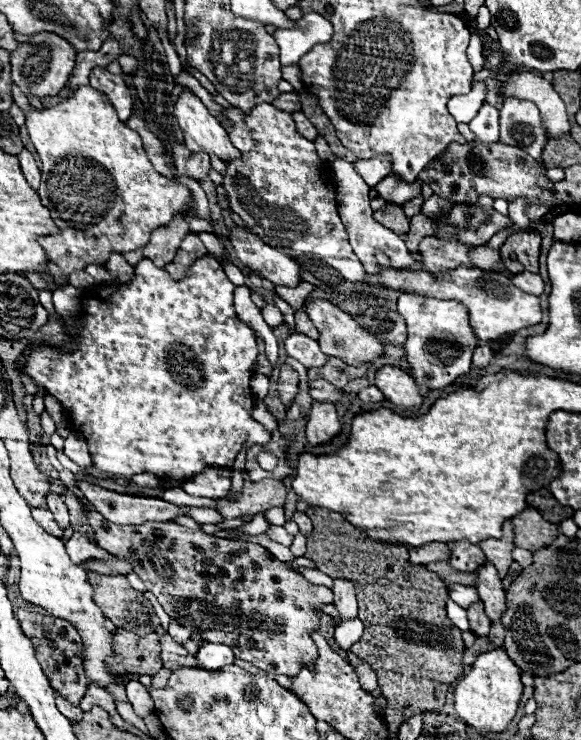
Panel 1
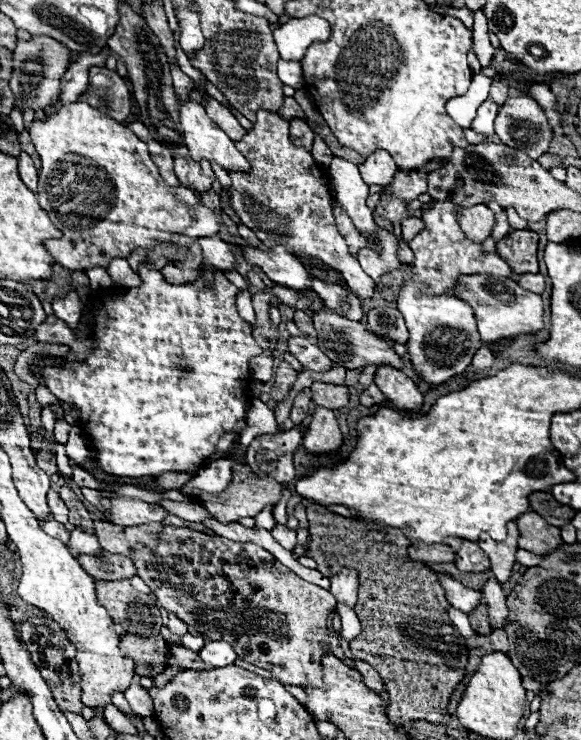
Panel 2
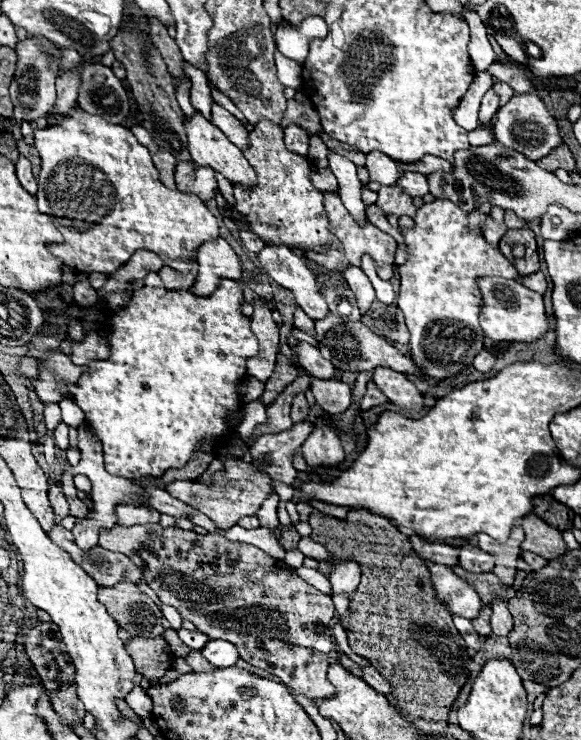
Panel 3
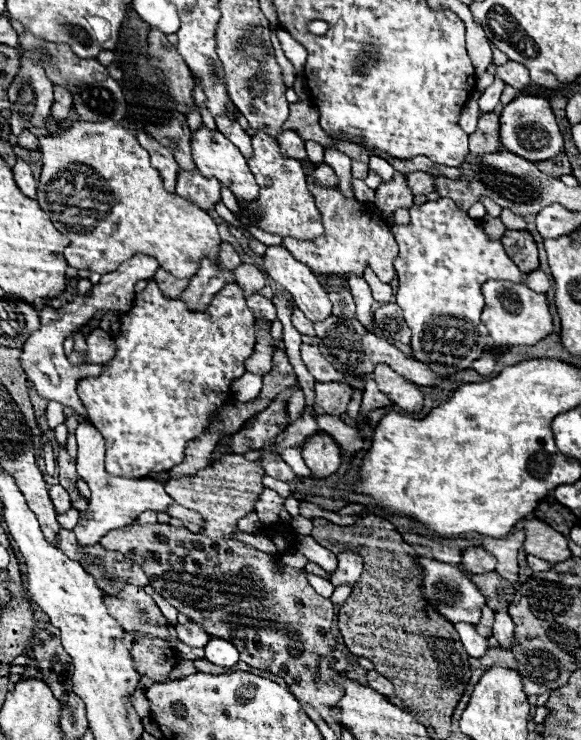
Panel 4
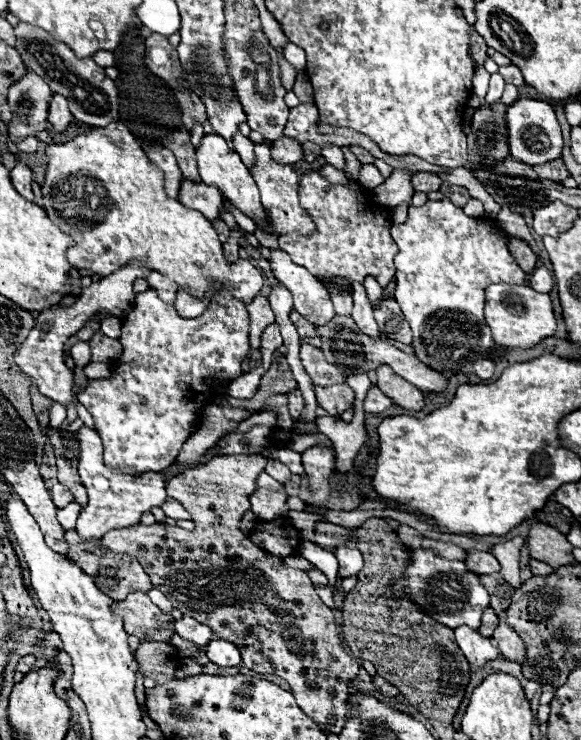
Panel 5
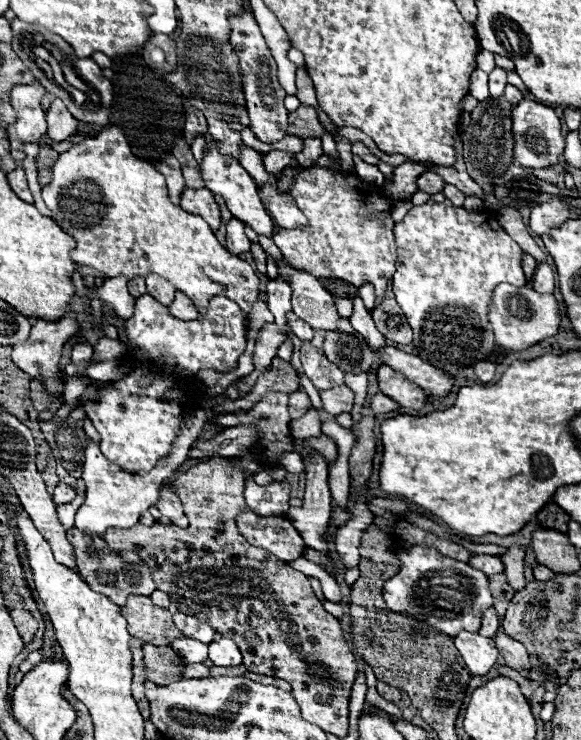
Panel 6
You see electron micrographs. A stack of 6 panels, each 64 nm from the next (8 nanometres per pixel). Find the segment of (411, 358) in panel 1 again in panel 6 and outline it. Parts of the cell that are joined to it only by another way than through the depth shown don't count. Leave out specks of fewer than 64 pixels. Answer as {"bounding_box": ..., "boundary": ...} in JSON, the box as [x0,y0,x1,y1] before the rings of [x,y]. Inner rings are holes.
{"bounding_box":[392,200,526,372],"boundary":[[[428,200],[424,206],[414,206],[402,222],[396,222],[394,234],[398,258],[396,272],[392,276],[392,290],[414,330],[414,346],[418,348],[418,356],[446,372],[484,360],[496,346],[488,322],[488,308],[492,304],[494,288],[502,282],[512,286],[526,284],[522,272],[522,248],[514,244],[514,240],[498,224],[496,212],[486,208],[470,212],[464,206],[454,206],[450,200]]]}

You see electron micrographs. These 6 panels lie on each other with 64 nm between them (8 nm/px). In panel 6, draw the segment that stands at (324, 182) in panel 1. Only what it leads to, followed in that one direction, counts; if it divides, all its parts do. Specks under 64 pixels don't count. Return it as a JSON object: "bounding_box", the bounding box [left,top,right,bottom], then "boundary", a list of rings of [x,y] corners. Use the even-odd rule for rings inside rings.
{"bounding_box":[260,186,386,350],"boundary":[[[262,186],[260,198],[262,198],[266,210],[270,212],[270,216],[274,218],[274,222],[278,224],[278,228],[292,230],[292,228],[304,226],[308,222],[306,216],[294,206],[294,202],[286,194],[280,194],[276,186]],[[360,296],[354,298],[354,314],[350,316],[350,324],[354,326],[356,334],[362,336],[366,340],[366,344],[370,344],[370,348],[378,350],[378,348],[384,348],[386,346],[386,338],[376,330],[374,322],[372,322],[372,316],[364,308]]]}

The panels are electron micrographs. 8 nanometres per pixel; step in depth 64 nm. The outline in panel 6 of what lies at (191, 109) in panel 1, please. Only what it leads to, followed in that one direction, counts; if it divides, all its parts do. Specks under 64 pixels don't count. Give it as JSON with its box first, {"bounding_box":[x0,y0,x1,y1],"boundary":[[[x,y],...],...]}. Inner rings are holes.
{"bounding_box":[200,142,274,236],"boundary":[[[212,142],[212,150],[208,154],[204,154],[204,160],[200,164],[202,168],[202,178],[204,178],[204,186],[210,188],[214,194],[220,194],[226,200],[228,210],[234,214],[234,218],[242,220],[244,224],[248,224],[256,234],[262,236],[272,236],[274,230],[274,222],[270,218],[270,214],[266,212],[266,208],[260,202],[258,196],[258,188],[254,184],[254,180],[250,178],[250,174],[230,156],[222,156],[220,148],[216,142]]]}

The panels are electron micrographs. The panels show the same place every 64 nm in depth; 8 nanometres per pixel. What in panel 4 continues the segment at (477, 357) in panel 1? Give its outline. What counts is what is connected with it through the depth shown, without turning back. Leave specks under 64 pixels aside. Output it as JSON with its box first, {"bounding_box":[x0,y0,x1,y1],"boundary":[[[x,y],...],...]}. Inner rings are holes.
{"bounding_box":[472,352,494,376],"boundary":[[[484,352],[478,360],[474,360],[472,368],[474,368],[480,376],[488,376],[488,374],[494,372],[494,360],[492,360],[492,356],[490,356],[488,352]]]}

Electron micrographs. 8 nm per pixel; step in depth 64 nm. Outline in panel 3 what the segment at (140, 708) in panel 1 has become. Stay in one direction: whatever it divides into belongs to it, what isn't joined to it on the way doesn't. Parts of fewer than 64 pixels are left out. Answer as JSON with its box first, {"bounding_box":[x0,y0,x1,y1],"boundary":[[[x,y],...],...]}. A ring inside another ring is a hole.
{"bounding_box":[126,686,152,718],"boundary":[[[134,686],[132,692],[126,696],[126,702],[130,704],[130,708],[140,716],[140,718],[148,718],[152,714],[152,700],[146,694],[144,688]]]}

